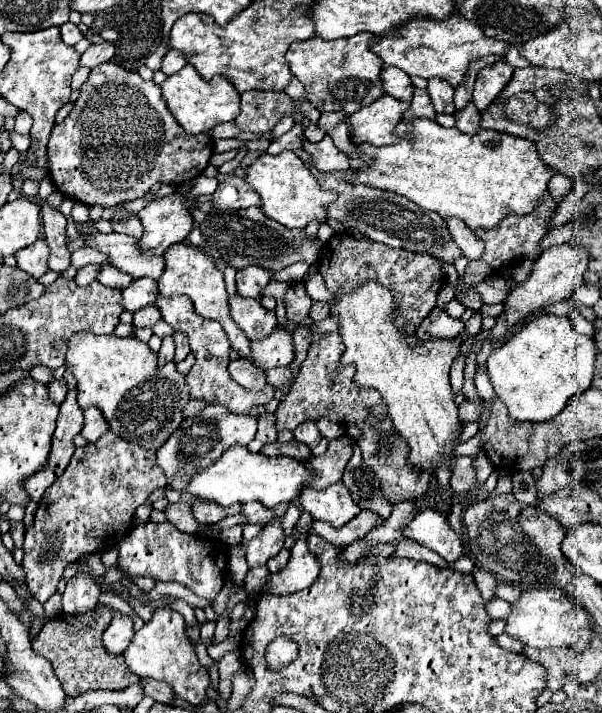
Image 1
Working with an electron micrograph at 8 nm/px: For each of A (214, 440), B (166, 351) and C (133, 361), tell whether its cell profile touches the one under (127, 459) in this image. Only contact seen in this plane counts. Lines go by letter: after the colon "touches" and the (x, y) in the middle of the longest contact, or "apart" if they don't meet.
A: touches (161, 469)
B: apart
C: touches (131, 442)

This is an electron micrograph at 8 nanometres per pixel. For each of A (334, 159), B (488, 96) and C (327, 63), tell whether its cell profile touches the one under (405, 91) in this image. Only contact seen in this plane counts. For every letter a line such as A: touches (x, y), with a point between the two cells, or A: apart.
A: apart
B: apart
C: touches (380, 79)

